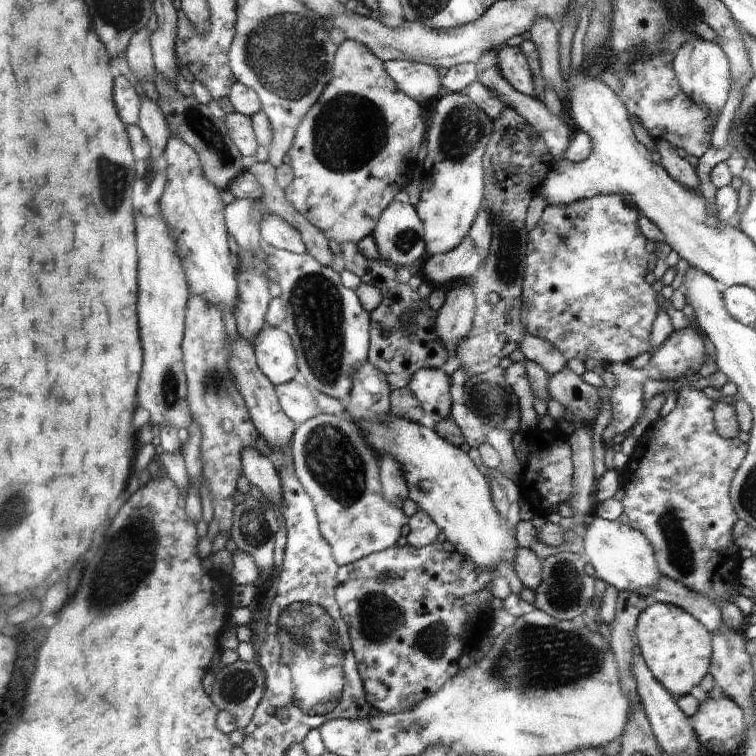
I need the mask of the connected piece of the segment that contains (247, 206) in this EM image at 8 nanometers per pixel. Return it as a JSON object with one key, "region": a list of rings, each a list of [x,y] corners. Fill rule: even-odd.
{"region":[[[237,199],[227,205],[224,210],[228,234],[236,240],[236,244],[242,250],[248,253],[256,253],[258,248],[261,249],[260,222],[262,222],[262,216],[257,210],[259,202],[251,199]]]}

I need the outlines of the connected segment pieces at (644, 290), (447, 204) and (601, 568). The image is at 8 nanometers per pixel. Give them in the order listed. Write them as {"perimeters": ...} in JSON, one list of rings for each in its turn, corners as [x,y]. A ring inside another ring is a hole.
{"perimeters":[[[[598,195],[586,200],[574,203],[573,205],[564,204],[549,204],[549,206],[542,212],[538,225],[532,230],[528,230],[529,241],[526,246],[525,257],[525,277],[524,285],[521,289],[521,318],[522,323],[525,324],[526,333],[528,335],[542,338],[550,342],[556,350],[558,350],[567,361],[576,358],[583,363],[588,359],[598,360],[606,367],[614,364],[628,364],[636,360],[636,356],[641,357],[642,352],[652,352],[650,348],[650,328],[652,322],[656,318],[656,294],[650,288],[646,278],[646,262],[648,262],[648,252],[644,248],[646,238],[642,236],[641,228],[636,224],[634,228],[634,210],[632,205],[628,206],[622,197],[617,195]]],[[[448,92],[443,98],[436,100],[436,103],[431,107],[431,113],[430,131],[426,138],[428,154],[421,165],[421,175],[419,176],[421,192],[419,202],[416,204],[417,214],[424,224],[424,240],[430,256],[452,253],[462,246],[468,232],[471,232],[470,228],[473,228],[472,222],[478,216],[482,198],[485,198],[482,154],[484,154],[484,148],[491,138],[494,122],[481,107],[466,98],[463,92]]],[[[594,514],[594,520],[586,528],[584,538],[579,539],[577,548],[584,554],[586,562],[594,567],[596,580],[610,584],[618,591],[640,591],[649,596],[662,576],[652,544],[644,534],[627,524],[603,520]]]]}

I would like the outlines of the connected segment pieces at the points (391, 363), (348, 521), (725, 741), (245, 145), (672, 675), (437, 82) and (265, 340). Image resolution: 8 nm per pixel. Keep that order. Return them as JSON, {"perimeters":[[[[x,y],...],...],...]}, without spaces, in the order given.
{"perimeters":[[[[343,243],[341,247],[341,256],[346,263],[346,269],[358,276],[362,283],[376,286],[381,293],[380,305],[370,312],[372,320],[370,365],[386,375],[391,390],[406,388],[418,370],[440,369],[449,359],[450,352],[438,342],[437,312],[430,310],[428,299],[422,300],[417,290],[412,290],[407,284],[398,285],[395,280],[396,269],[378,258],[375,260],[365,258],[359,252],[356,243]]],[[[318,412],[311,420],[296,426],[289,450],[292,454],[293,472],[312,502],[319,532],[328,542],[338,567],[353,564],[370,554],[394,547],[400,538],[402,526],[409,522],[408,518],[400,507],[393,506],[386,500],[383,488],[380,488],[381,472],[378,472],[376,454],[370,448],[370,442],[366,442],[360,428],[350,418],[337,418]]],[[[718,692],[701,701],[690,720],[699,744],[714,754],[734,750],[745,738],[744,712],[732,699]]],[[[234,111],[231,114],[226,114],[223,122],[240,155],[244,159],[254,159],[259,145],[255,138],[251,118]]],[[[669,603],[648,606],[637,619],[636,642],[654,679],[675,698],[701,685],[710,668],[710,632],[688,612]]],[[[395,59],[386,63],[388,74],[397,82],[397,86],[417,102],[428,103],[430,98],[438,96],[442,88],[440,74],[436,67],[425,63],[414,63],[408,59]]],[[[266,327],[258,332],[253,343],[257,363],[266,378],[277,388],[294,380],[296,374],[296,348],[282,328]]]]}

